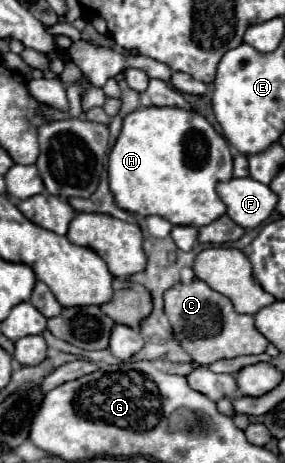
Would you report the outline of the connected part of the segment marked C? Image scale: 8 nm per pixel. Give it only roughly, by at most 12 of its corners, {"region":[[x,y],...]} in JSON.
{"region":[[197,278],[165,292],[175,340],[201,366],[263,354],[253,316]]}

